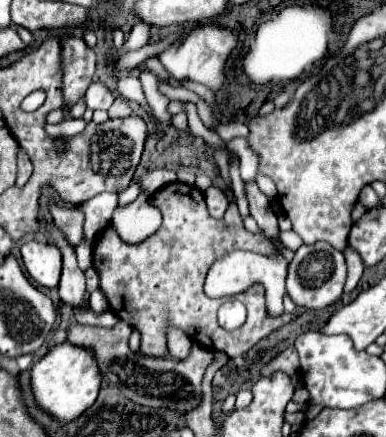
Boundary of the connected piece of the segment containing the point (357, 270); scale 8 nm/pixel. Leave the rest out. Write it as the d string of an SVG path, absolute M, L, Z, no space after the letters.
M349 244L345 246L345 260L347 260L347 282L345 282L345 292L351 292L355 286L357 286L357 282L361 280L361 276L363 276L363 268L365 268L365 264L361 262L361 256L359 256L359 252L357 250L353 250Z

